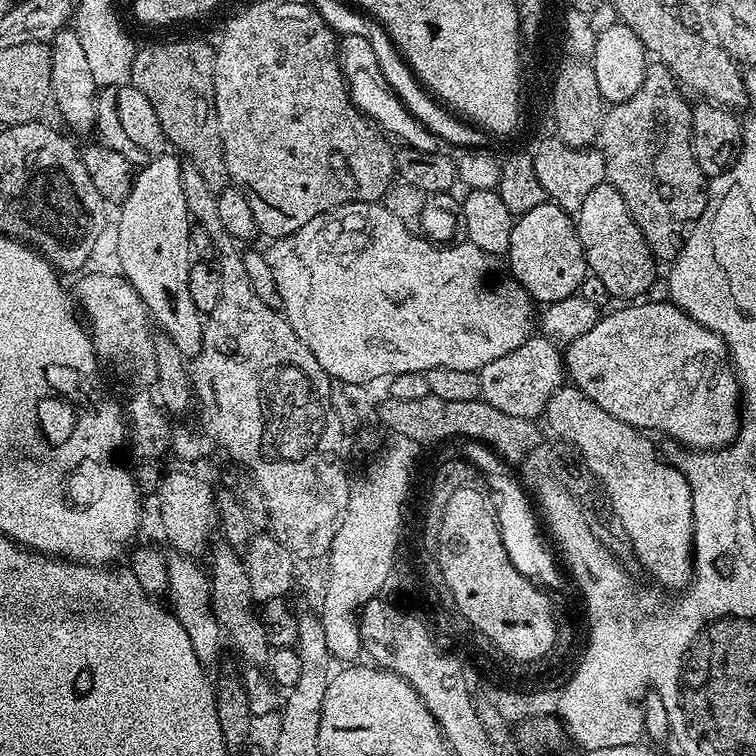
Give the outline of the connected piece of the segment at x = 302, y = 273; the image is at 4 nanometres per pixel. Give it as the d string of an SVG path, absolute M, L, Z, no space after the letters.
M354 202L332 208L329 212L318 214L318 218L310 218L302 230L293 236L282 236L271 241L266 248L264 257L270 266L270 274L274 274L274 286L278 286L280 308L288 324L306 342L310 354L318 358L318 366L329 378L342 379L344 382L371 385L371 380L383 381L398 374L423 372L427 374L435 368L449 368L450 370L470 370L479 372L494 358L502 358L502 354L510 354L510 350L518 350L522 342L526 342L534 332L534 301L522 285L514 279L511 271L502 263L501 257L491 256L478 246L467 242L456 242L451 246L437 246L413 229L407 228L402 218L394 218L390 210L382 202Z

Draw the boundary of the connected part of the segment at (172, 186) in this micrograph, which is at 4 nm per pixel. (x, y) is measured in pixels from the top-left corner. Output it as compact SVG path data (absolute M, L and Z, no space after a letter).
M165 154L135 173L130 194L118 208L116 256L120 259L119 271L141 296L151 319L157 325L160 323L159 331L170 337L185 358L195 358L204 338L204 320L190 299L194 228L188 215L186 194L182 194L181 167L175 155Z

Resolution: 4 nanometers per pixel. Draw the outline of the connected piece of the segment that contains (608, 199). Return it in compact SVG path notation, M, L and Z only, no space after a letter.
M607 182L594 186L586 202L574 214L576 233L582 242L584 257L588 263L589 273L602 278L609 297L621 296L621 301L632 302L643 292L652 288L656 280L658 261L653 256L642 230L628 212L626 202L618 190Z

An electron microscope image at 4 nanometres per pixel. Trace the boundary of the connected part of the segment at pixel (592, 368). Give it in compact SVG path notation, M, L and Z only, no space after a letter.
M652 300L649 304L632 302L609 316L608 313L601 315L587 334L574 338L563 349L567 379L607 414L614 414L614 418L632 428L653 428L689 450L725 448L736 439L738 409L742 404L740 382L736 379L728 346L718 333L690 318L679 304L664 300Z

